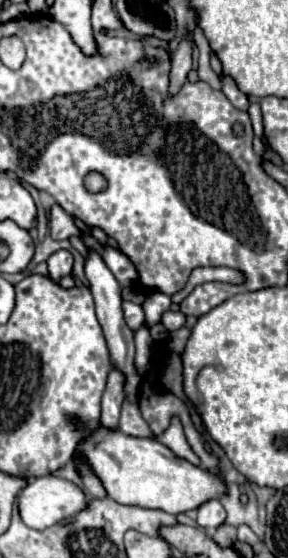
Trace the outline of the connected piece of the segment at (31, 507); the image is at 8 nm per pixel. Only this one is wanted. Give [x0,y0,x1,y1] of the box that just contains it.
[18,474,90,530]

